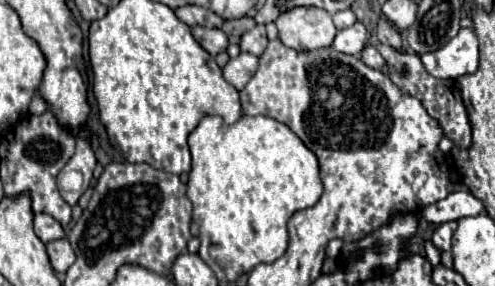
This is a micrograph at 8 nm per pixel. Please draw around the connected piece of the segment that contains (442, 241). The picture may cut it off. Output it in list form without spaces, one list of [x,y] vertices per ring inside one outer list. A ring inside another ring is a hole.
[[[445,222],[441,226],[437,226],[437,230],[433,232],[433,244],[437,250],[445,252],[445,250],[451,250],[451,238],[453,238],[453,232],[457,228],[457,222]]]

